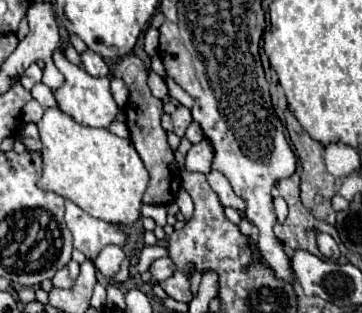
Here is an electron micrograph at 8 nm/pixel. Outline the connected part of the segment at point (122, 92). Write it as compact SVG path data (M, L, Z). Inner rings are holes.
M112 78L110 92L112 92L112 96L114 96L116 104L118 104L120 108L124 108L124 104L126 104L126 100L128 100L128 86L126 86L122 80L118 80L118 78Z

